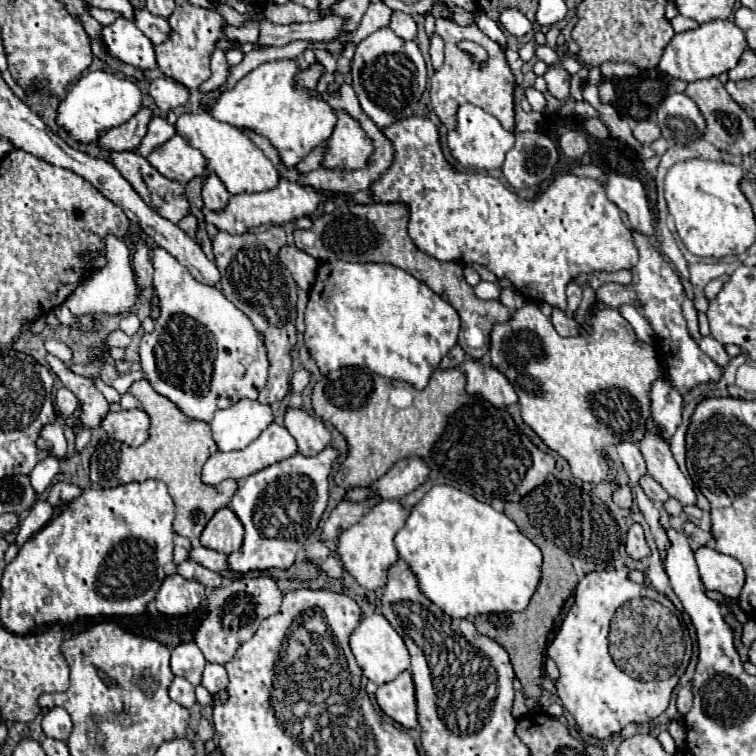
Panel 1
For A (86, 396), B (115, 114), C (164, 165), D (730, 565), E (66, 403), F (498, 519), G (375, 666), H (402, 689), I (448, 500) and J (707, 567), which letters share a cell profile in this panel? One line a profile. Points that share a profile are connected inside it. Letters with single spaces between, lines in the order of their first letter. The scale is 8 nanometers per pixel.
A
B
C
D J
E
F I
G
H

